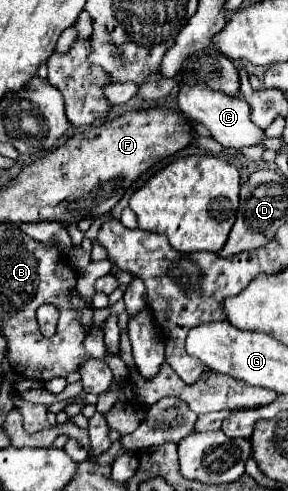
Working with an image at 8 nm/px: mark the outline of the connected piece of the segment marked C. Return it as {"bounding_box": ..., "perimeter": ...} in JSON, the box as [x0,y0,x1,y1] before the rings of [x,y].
{"bounding_box":[179,85,265,149],"perimeter":[[[183,85],[179,89],[179,109],[187,119],[205,125],[211,131],[211,137],[223,147],[239,149],[239,147],[249,147],[249,145],[261,145],[265,141],[265,131],[251,121],[251,109],[247,101],[241,97],[229,97],[205,85],[195,85],[195,87]]]}

